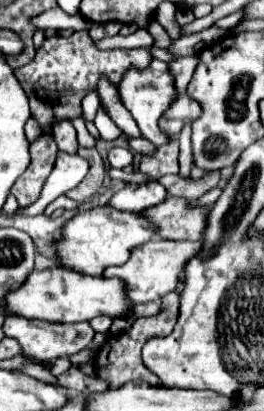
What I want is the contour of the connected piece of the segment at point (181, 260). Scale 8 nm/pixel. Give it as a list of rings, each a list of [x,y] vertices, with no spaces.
[[[152,240],[140,250],[132,250],[132,258],[128,258],[126,264],[122,266],[108,266],[102,276],[106,278],[120,278],[128,286],[128,298],[132,302],[148,302],[148,300],[158,300],[160,296],[168,294],[170,290],[176,288],[178,278],[184,270],[184,264],[188,258],[192,258],[200,250],[200,242],[170,242],[170,240]]]

